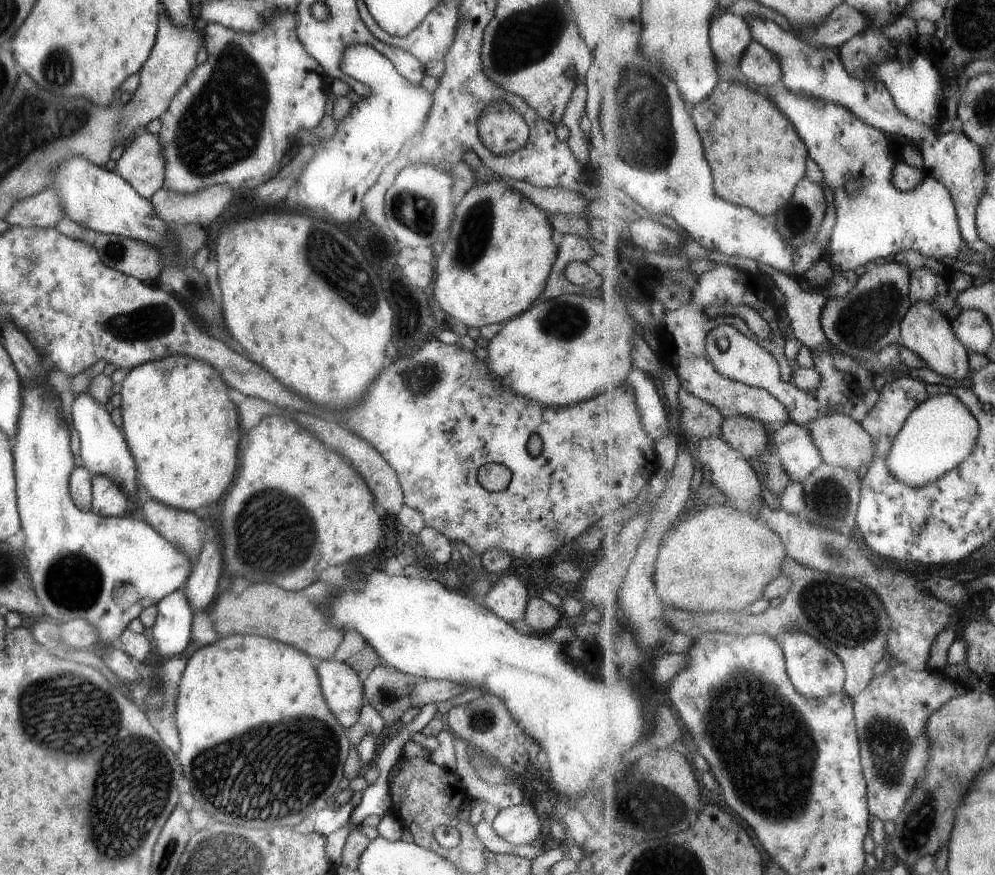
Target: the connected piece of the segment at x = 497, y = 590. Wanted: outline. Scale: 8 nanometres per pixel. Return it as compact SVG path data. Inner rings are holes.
M498 574L492 579L493 587L483 596L485 606L506 623L521 627L528 601L525 584L513 575L501 577Z

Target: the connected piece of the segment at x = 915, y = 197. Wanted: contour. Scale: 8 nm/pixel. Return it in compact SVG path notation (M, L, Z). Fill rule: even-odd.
M752 86L752 89L755 91L759 91L764 95L767 95L771 100L787 115L787 118L791 119L791 122L795 123L803 142L806 143L808 152L810 154L810 158L819 166L820 170L823 172L825 182L827 186L832 189L833 192L833 204L836 206L836 214L837 214L837 222L834 226L834 232L832 234L829 246L829 252L827 254L827 260L834 271L861 271L865 267L869 267L873 260L879 260L879 258L883 258L883 260L887 261L891 258L895 258L897 254L903 252L904 250L912 250L921 253L923 256L929 257L930 259L935 259L941 261L942 263L947 260L947 258L953 258L953 260L960 260L964 263L973 263L973 254L975 251L966 243L966 239L963 238L962 230L960 229L960 222L958 219L958 214L956 211L956 206L954 203L954 198L951 196L951 191L942 183L939 182L939 179L928 177L923 184L919 185L915 188L914 191L900 191L898 186L895 186L894 183L894 170L897 166L897 157L898 151L894 149L894 142L890 141L890 138L887 137L887 142L885 142L885 133L881 132L878 128L871 128L871 125L868 125L866 122L863 122L857 116L847 110L845 107L836 105L835 103L824 101L818 98L811 98L810 96L805 96L804 94L796 93L795 91L789 90L787 87L776 88L756 88ZM855 177L863 177L866 181L862 186L862 194L861 197L858 195L857 197L852 197L847 194L846 182L849 182L852 178Z

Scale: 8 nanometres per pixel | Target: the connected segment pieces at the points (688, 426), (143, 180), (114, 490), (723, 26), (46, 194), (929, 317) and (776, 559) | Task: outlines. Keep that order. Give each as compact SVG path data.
M680 386L678 396L679 404L682 408L679 412L680 436L682 440L687 440L691 445L695 445L697 441L707 437L722 436L722 426L725 417L716 406L705 402L702 398L693 396L683 386Z
M143 130L143 134L138 134L135 138L133 137L127 143L124 143L115 158L116 163L113 171L124 181L127 181L135 189L135 192L143 198L149 199L158 188L162 187L164 181L164 156L156 133L147 133Z
M92 473L90 511L102 517L129 517L132 502L117 488L118 484L104 474Z
M731 11L717 14L711 26L711 42L716 60L739 66L754 36L749 22Z
M47 187L14 202L5 215L4 221L10 226L54 228L61 217L56 190Z
M929 301L912 303L902 322L901 332L899 344L916 352L931 370L955 380L963 380L965 376L969 376L966 346L959 340L958 334L955 334L952 322L933 303Z
M715 504L713 506L707 506L707 508L691 512L690 516L685 520L685 522L680 524L675 528L675 530L673 530L673 532L671 531L666 536L661 545L656 562L656 589L665 606L667 607L675 607L678 609L695 612L744 611L747 606L751 606L751 604L753 604L753 602L757 602L759 598L764 598L767 586L784 574L784 564L786 563L787 559L788 550L783 542L783 539L781 539L780 536L761 518L752 517L749 513L746 513L745 511L742 511L731 504Z

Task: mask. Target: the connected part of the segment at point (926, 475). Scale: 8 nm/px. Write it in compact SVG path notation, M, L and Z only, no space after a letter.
M936 394L912 410L886 461L901 483L922 487L955 470L975 450L979 433L978 419L959 398Z

